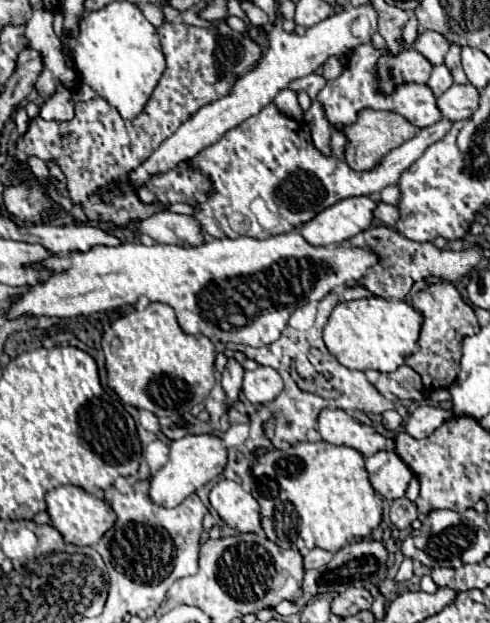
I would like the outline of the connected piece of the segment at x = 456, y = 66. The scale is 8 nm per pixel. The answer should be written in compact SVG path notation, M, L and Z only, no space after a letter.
M451 45L451 49L449 49L447 55L445 55L445 65L447 65L447 69L451 71L453 81L455 81L457 85L467 85L469 81L467 81L467 77L465 77L465 73L463 73L459 51L461 51L461 49L459 49L457 45Z

